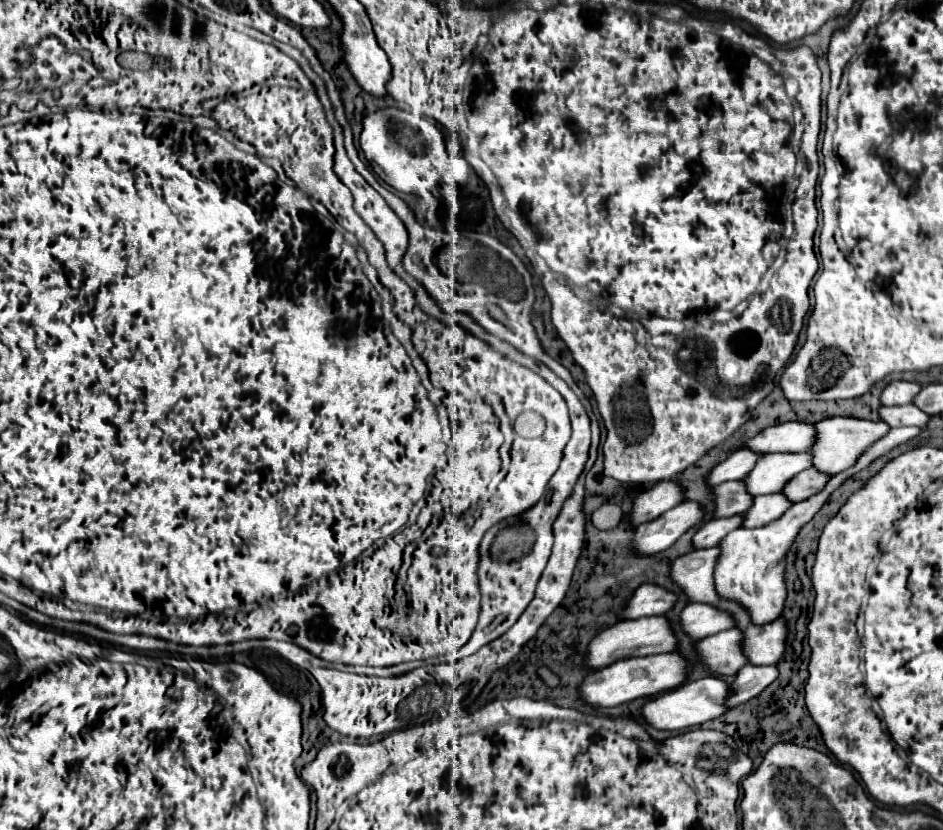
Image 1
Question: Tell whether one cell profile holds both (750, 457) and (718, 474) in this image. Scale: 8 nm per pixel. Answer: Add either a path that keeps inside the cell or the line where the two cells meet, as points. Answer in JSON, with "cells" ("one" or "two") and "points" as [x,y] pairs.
{"cells":"one","points":[[734,463]]}

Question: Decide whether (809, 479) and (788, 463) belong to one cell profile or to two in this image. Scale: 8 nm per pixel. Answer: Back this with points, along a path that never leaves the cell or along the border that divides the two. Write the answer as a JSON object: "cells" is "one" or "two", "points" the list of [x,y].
{"cells":"two","points":[[782,493],[782,488],[788,483],[788,480],[812,467]]}

